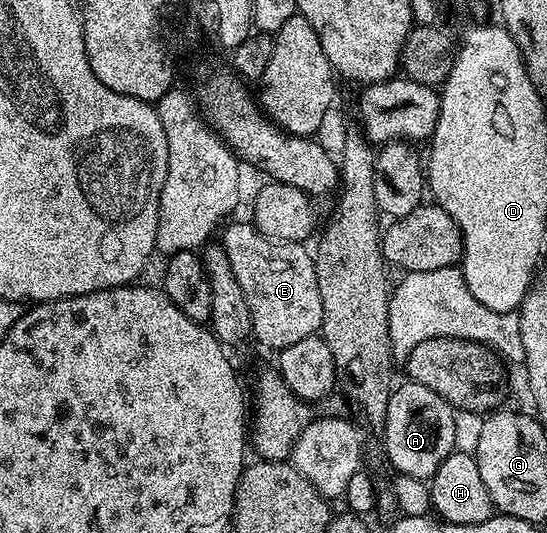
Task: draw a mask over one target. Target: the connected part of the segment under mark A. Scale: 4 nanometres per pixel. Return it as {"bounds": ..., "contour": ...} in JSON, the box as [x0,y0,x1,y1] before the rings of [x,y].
{"bounds":[383,380,457,482],"contour":[[[406,380],[404,384],[398,384],[394,388],[387,407],[387,419],[383,430],[385,453],[389,456],[390,463],[397,468],[398,474],[428,482],[435,475],[435,471],[439,471],[443,459],[447,459],[455,452],[456,445],[453,445],[457,441],[457,421],[453,418],[455,410],[431,387],[423,387],[423,383],[415,383],[411,380]]]}

